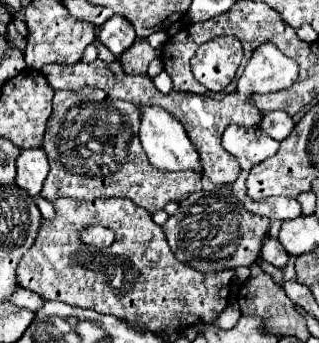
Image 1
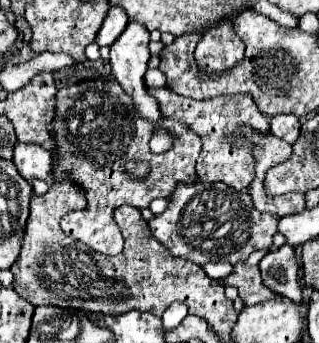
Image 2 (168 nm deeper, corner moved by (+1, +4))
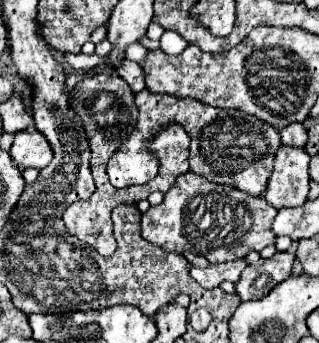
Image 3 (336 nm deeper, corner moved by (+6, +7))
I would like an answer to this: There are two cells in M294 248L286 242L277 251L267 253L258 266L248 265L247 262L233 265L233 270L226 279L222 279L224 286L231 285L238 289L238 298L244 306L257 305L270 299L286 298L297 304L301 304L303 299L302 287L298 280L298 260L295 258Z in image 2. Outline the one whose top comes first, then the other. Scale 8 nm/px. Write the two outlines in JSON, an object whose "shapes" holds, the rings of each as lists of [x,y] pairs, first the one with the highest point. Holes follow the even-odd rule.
{"shapes":[[[[285,242],[277,251],[267,253],[258,267],[265,286],[284,298],[301,304],[303,291],[298,280],[299,266],[295,257],[294,248]]],[[[247,262],[233,265],[230,275],[221,282],[224,286],[231,285],[238,289],[238,298],[241,298],[244,306],[257,305],[270,301],[270,299],[283,297],[263,284],[261,270],[258,266],[248,265]]]]}

